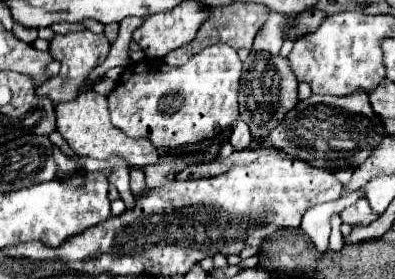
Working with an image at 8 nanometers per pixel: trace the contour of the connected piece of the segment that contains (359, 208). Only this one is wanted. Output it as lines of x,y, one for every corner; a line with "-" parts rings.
357,200
353,206
349,206
349,208
345,208
343,212
341,212
341,220
345,222
345,224
351,224
351,226
367,226
367,224
371,224
373,220
377,218
377,214
369,208
369,204
367,204
367,200

